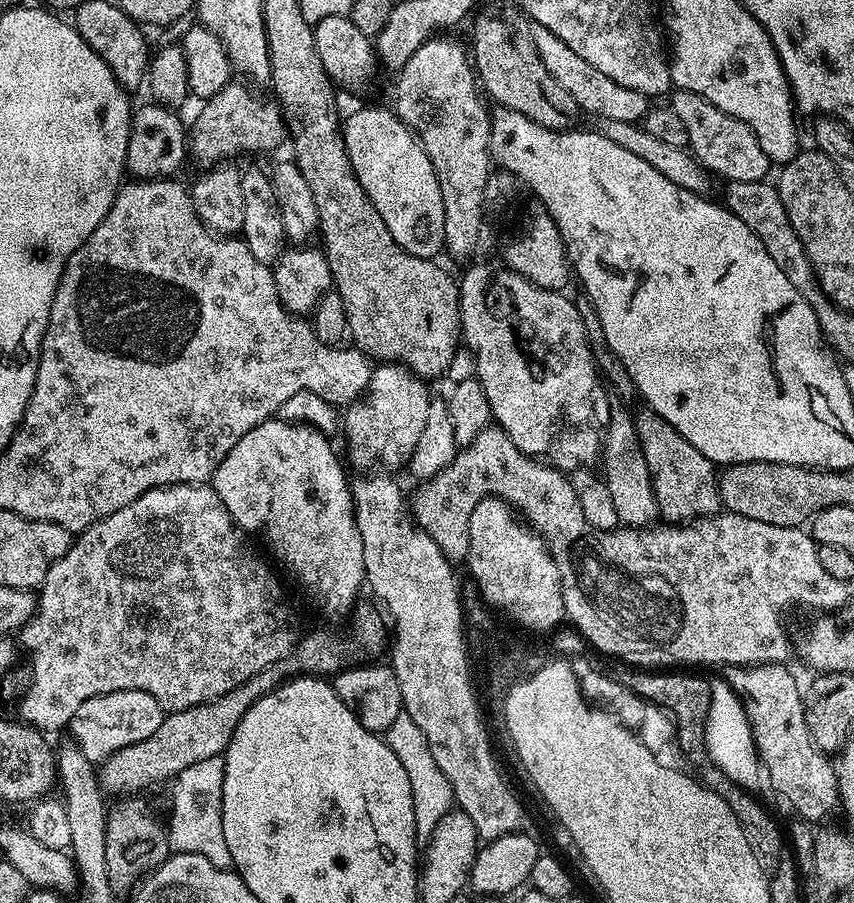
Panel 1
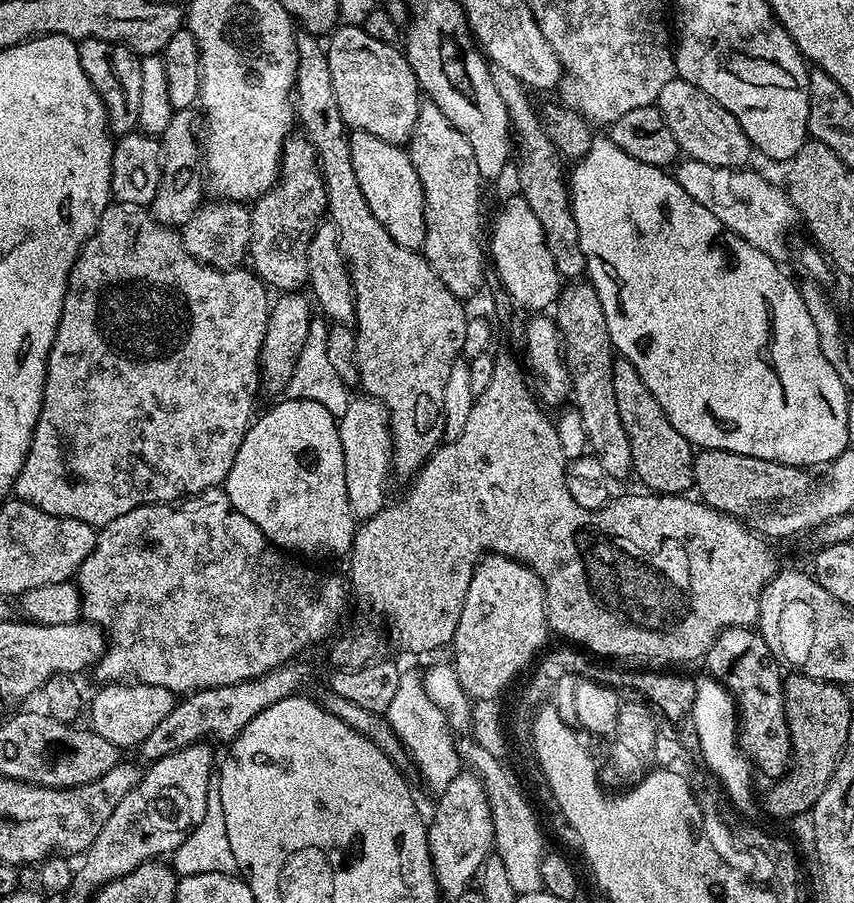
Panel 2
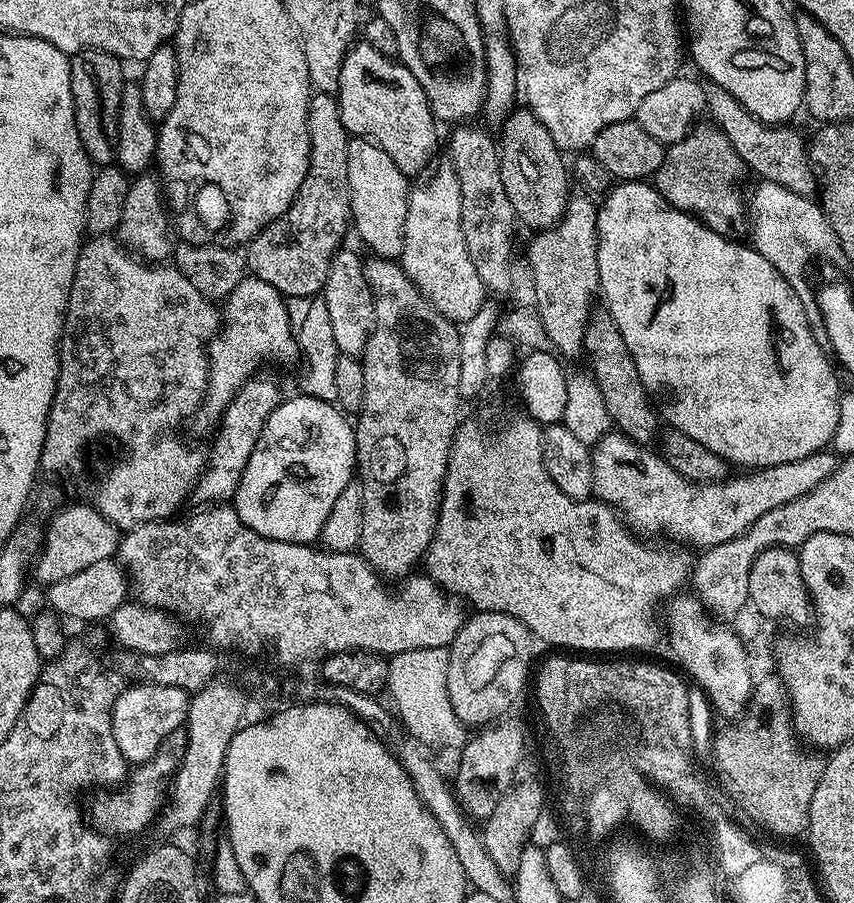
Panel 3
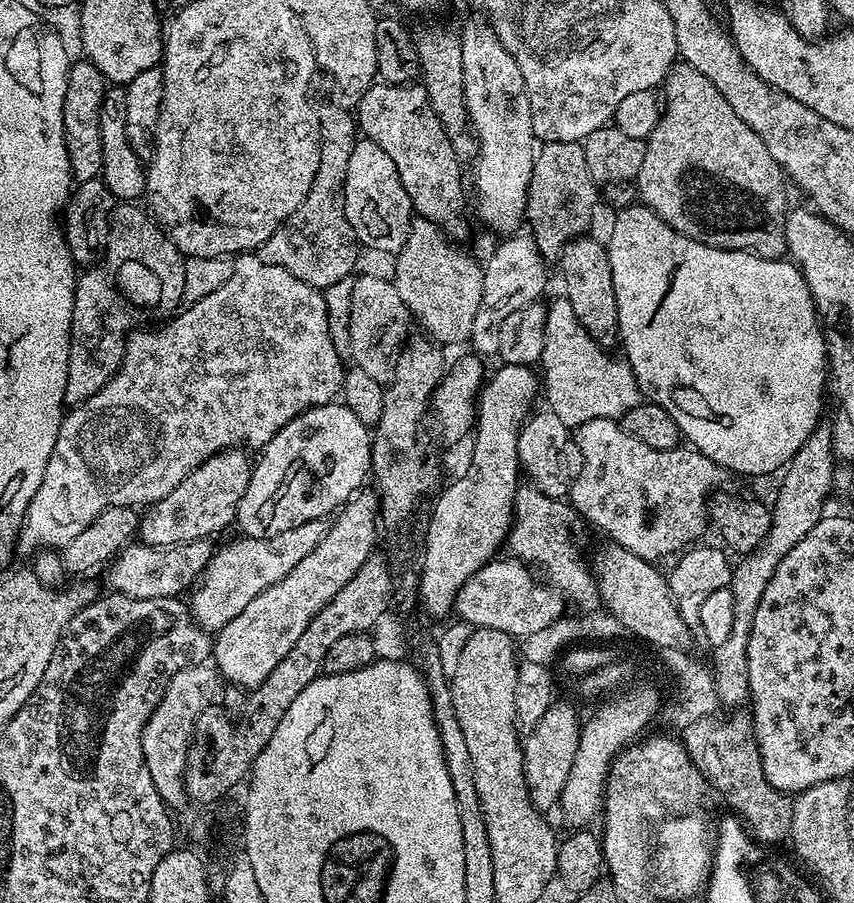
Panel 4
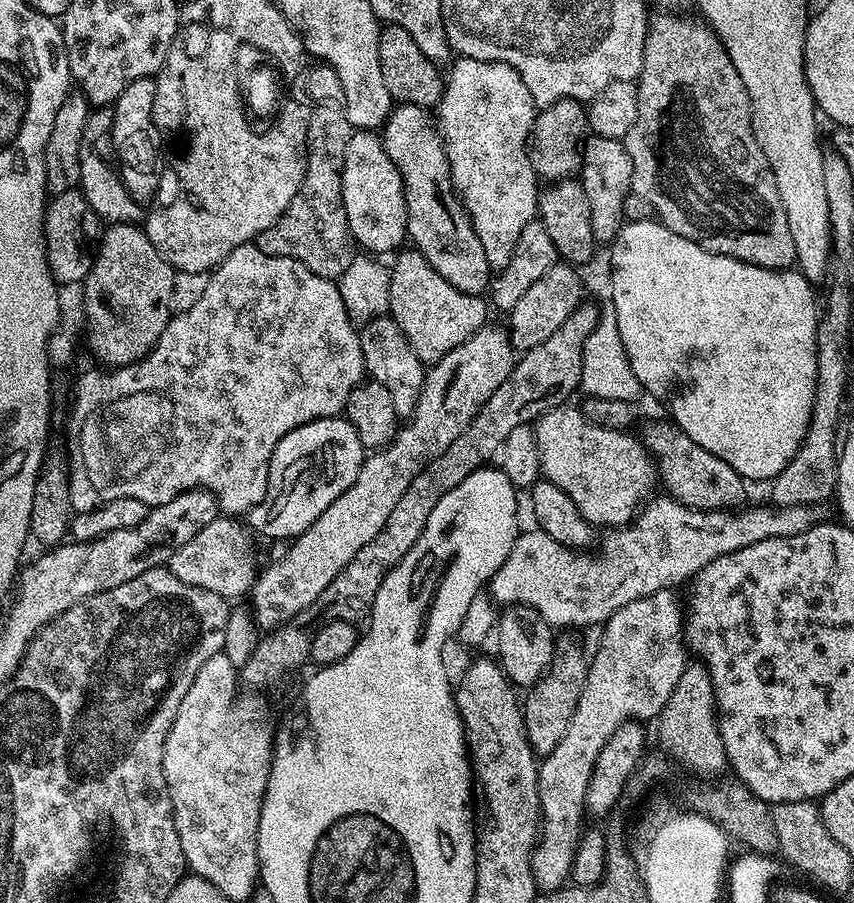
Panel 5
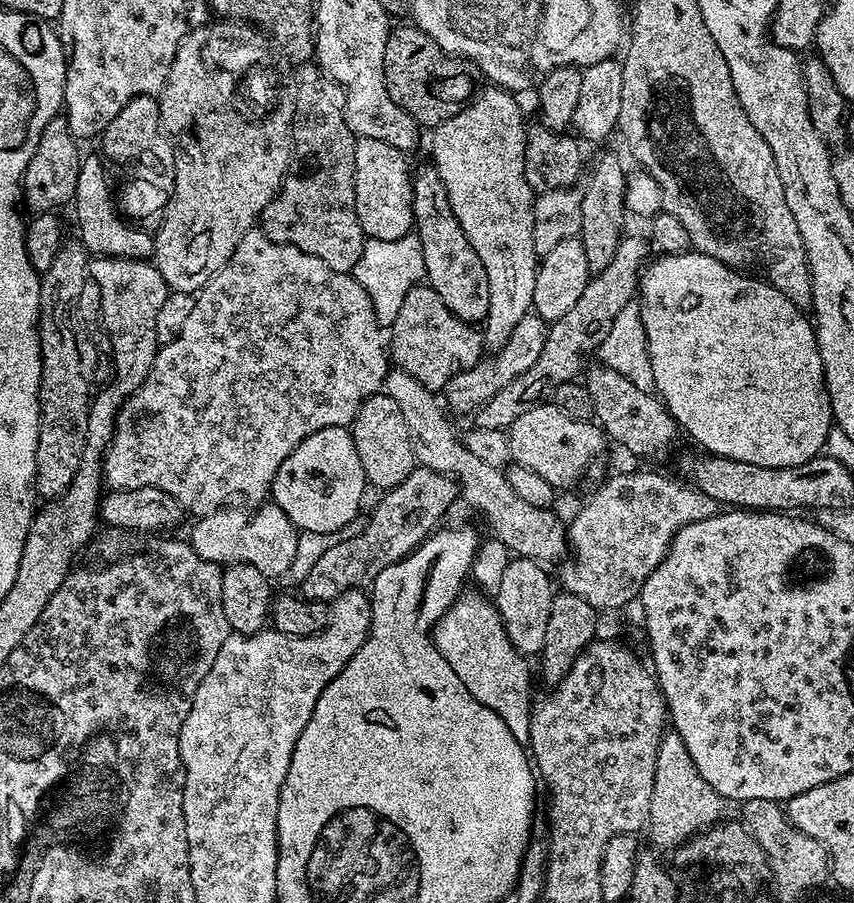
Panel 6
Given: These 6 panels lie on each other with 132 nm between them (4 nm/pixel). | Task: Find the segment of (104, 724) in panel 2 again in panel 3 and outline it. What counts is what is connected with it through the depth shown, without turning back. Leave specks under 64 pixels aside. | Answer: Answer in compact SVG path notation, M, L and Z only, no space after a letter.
M143 682L133 683L133 688L128 688L117 695L112 707L112 729L114 730L114 742L118 742L118 750L122 750L124 759L129 765L142 766L152 759L152 755L162 742L166 734L181 727L188 719L189 693L178 690L174 686L158 686L157 684L146 684Z

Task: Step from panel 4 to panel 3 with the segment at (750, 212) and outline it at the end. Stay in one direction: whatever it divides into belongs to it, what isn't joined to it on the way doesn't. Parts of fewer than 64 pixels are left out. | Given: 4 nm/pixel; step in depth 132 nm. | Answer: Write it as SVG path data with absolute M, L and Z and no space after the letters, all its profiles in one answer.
M709 126L709 128L699 128L700 127L697 127L695 130L689 132L686 138L682 138L679 142L671 145L671 147L665 151L662 166L654 174L654 183L656 189L658 189L659 192L663 194L663 196L665 196L665 198L667 198L667 200L669 200L669 202L675 206L675 208L682 210L683 212L688 212L691 216L695 216L696 219L701 220L701 222L705 224L710 230L714 230L718 234L722 234L723 236L729 238L747 237L750 232L750 213L745 197L740 197L739 190L735 188L736 179L738 179L742 174L745 175L746 172L742 158L738 153L736 153L734 146L730 146L730 142L726 138L726 134L724 132L721 132L719 128L715 126Z

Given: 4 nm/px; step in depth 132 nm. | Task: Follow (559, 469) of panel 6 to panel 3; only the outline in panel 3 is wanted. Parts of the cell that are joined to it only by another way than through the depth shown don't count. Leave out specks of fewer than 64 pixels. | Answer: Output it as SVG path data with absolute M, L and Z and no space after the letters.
M619 430L607 432L591 449L592 491L595 499L611 504L637 533L665 532L666 535L676 539L673 541L696 550L713 548L716 544L733 540L736 536L743 536L747 528L754 526L754 522L758 522L758 518L766 514L766 510L774 510L776 506L786 506L788 502L809 494L819 483L830 478L838 465L837 453L825 450L810 454L798 462L782 462L773 468L748 470L743 473L745 476L734 478L732 476L717 483L696 483L687 480L672 469L663 455L655 456L652 450L651 447L639 444Z

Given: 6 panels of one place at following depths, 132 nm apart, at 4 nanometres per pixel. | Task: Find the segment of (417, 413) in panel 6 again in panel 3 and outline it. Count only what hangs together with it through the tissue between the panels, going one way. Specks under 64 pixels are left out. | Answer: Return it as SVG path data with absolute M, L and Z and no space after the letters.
M348 246L341 247L334 254L322 298L326 302L326 310L330 310L330 323L334 330L334 342L338 342L338 350L345 356L359 357L372 336L376 315L372 287L364 273L364 260L358 253L351 252Z

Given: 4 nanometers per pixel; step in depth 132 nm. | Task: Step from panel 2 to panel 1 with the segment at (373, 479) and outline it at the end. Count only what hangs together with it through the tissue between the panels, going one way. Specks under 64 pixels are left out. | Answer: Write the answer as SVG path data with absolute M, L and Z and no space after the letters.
M380 362L373 367L368 391L359 400L347 405L342 416L342 432L356 460L377 460L388 468L403 469L411 460L432 405L423 379L402 364Z

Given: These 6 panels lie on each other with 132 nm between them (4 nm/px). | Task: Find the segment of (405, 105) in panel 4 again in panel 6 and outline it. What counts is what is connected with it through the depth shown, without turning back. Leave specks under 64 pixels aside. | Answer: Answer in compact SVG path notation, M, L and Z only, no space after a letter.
M428 162L415 169L412 178L412 222L415 235L422 242L427 287L433 288L458 318L479 325L488 314L490 282L486 282L486 266L482 266L478 254L474 254L470 238L462 234L458 218L454 218L454 210L450 210L446 186L438 170Z

